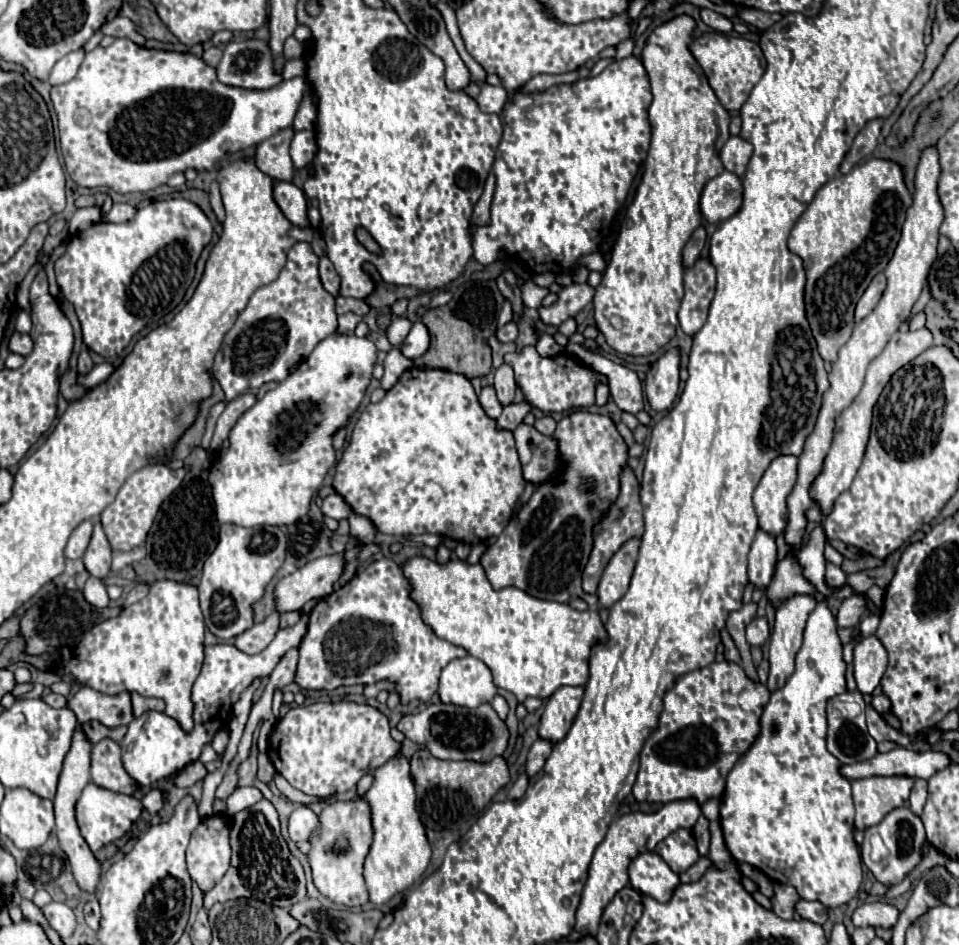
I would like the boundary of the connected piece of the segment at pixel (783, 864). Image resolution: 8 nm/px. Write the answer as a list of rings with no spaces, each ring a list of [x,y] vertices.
[[[819,602],[807,620],[803,646],[795,658],[795,672],[787,678],[783,688],[771,694],[761,714],[759,734],[729,772],[721,802],[721,830],[731,856],[737,862],[755,866],[773,882],[793,886],[803,900],[817,900],[827,908],[839,908],[853,900],[863,880],[861,856],[853,840],[855,806],[851,784],[839,772],[843,764],[827,750],[825,708],[827,700],[847,690],[845,668],[835,618],[827,604]]]

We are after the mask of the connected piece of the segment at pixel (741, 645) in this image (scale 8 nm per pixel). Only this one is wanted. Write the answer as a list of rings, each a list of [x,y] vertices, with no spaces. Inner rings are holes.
[[[753,602],[745,604],[741,610],[735,610],[735,612],[729,614],[729,618],[727,618],[727,630],[729,630],[729,634],[731,634],[731,638],[733,638],[735,646],[737,646],[737,650],[739,650],[739,654],[741,654],[741,660],[743,660],[741,666],[743,666],[745,674],[757,682],[757,672],[755,672],[755,666],[753,666],[753,662],[751,662],[749,644],[747,644],[747,640],[745,640],[745,628],[747,628],[747,624],[755,618],[755,612],[757,612],[757,604],[753,604]]]

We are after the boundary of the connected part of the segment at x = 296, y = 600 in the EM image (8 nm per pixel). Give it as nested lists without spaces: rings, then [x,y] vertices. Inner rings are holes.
[[[331,554],[307,562],[301,570],[285,576],[277,582],[275,604],[277,610],[289,612],[299,610],[313,598],[325,598],[333,592],[333,584],[339,580],[345,568],[345,554]]]

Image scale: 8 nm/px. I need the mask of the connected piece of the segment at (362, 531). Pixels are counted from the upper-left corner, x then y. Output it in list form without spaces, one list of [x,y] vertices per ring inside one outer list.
[[[351,514],[349,516],[349,524],[351,524],[351,536],[353,538],[359,538],[361,546],[375,540],[377,528],[373,526],[373,522],[369,522],[369,518],[359,516],[359,514]]]

